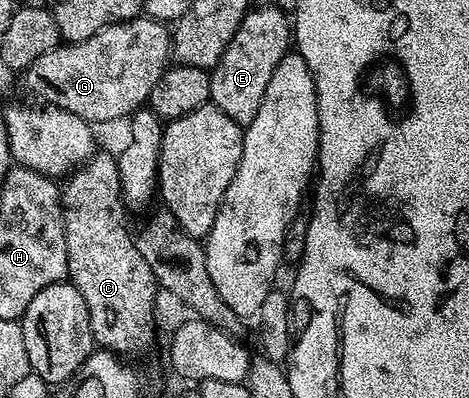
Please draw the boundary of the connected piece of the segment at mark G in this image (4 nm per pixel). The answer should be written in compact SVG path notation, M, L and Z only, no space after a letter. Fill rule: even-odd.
M141 16L138 18L132 18L128 22L115 22L110 24L106 28L102 28L98 32L94 32L94 36L90 36L86 40L81 42L69 42L67 44L61 44L56 47L55 50L46 52L42 56L38 56L38 60L34 60L29 64L28 69L23 71L22 78L24 78L24 86L32 94L37 94L41 103L49 106L57 106L63 110L69 110L74 112L74 116L82 116L82 120L91 122L93 124L99 124L99 122L116 122L119 118L127 119L129 116L136 113L147 103L151 90L154 89L154 84L158 84L158 80L162 76L162 72L167 70L170 65L170 59L172 58L172 36L169 27L165 23L157 22L154 18L147 16Z

